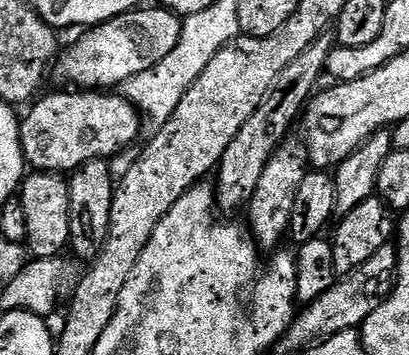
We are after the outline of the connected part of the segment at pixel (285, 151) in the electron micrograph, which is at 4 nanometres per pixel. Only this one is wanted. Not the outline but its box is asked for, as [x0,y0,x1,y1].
[245,140,309,251]

